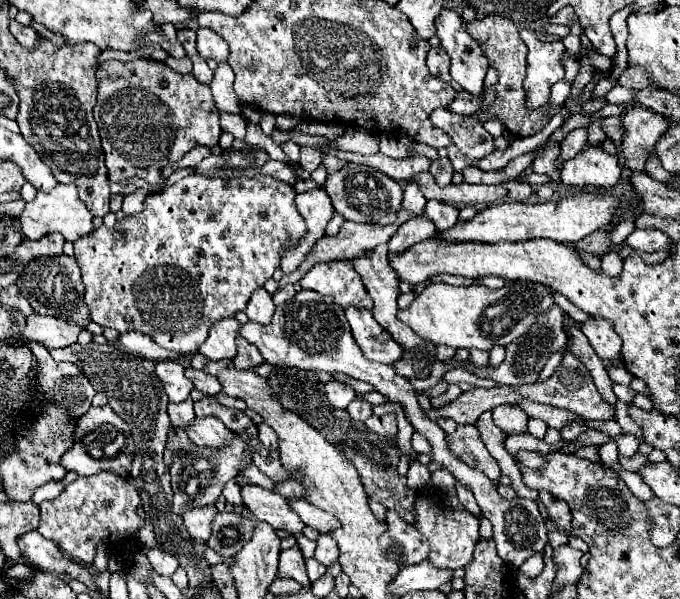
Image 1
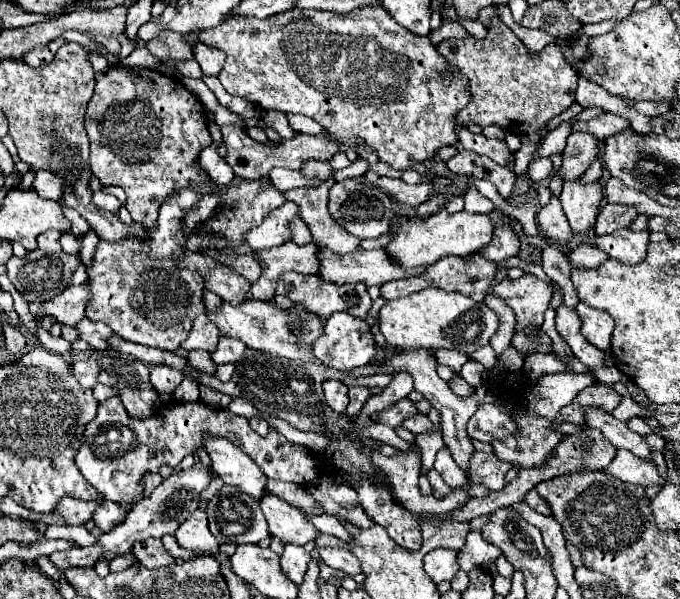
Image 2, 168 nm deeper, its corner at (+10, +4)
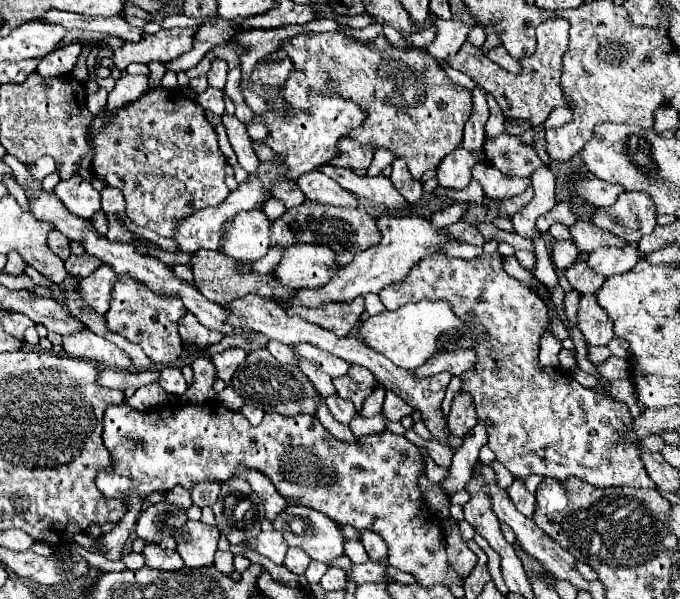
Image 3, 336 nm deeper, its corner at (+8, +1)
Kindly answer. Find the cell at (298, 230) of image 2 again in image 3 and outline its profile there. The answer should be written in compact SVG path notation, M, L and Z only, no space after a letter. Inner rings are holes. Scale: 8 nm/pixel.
M275 245L275 247L269 249L269 253L267 253L263 259L259 259L259 261L255 261L255 263L247 263L247 267L253 269L253 271L257 271L257 273L261 273L261 275L263 275L263 273L273 273L275 267L277 267L279 261L281 261L285 249L287 249L287 247Z

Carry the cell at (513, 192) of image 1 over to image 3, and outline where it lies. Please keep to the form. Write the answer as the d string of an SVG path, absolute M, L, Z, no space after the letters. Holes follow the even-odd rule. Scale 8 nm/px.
M481 87L473 89L473 113L465 125L465 139L463 139L463 147L473 149L475 153L479 153L479 149L483 147L481 143L485 141L485 121L489 117L489 109L487 109L487 99L485 99L485 91Z

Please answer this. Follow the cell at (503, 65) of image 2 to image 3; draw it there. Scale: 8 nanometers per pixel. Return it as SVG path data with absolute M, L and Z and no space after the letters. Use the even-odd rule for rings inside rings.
M547 19L537 27L537 49L533 55L529 57L521 57L517 59L521 65L519 73L509 73L503 67L499 67L497 63L489 61L481 49L473 47L471 43L465 43L461 47L459 53L451 55L451 59L447 59L447 63L457 69L467 73L469 77L473 77L489 95L495 97L495 101L499 103L503 117L505 119L521 119L521 121L529 121L531 127L541 125L547 115L555 109L555 107L571 107L571 99L567 99L563 87L561 87L561 55L567 47L567 37L569 33L569 23L567 19Z

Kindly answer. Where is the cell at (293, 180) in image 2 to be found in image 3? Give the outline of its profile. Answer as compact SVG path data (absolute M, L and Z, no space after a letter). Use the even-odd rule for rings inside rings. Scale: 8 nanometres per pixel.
M311 171L301 175L295 185L305 193L305 197L313 203L327 203L327 205L341 205L341 207L357 207L357 197L349 191L343 191L331 177L323 175L321 171Z

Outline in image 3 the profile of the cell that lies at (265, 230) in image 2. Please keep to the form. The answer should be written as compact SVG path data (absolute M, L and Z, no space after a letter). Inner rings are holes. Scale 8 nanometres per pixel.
M243 211L227 223L221 249L239 261L261 259L269 249L271 225L273 221L263 211Z

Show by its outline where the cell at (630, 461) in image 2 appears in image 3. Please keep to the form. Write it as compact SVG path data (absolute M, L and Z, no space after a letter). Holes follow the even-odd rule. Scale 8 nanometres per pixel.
M483 253L475 259L459 259L447 255L425 257L411 269L403 283L385 287L379 293L379 299L387 309L399 309L401 305L417 303L421 299L447 299L457 315L467 317L469 313L475 313L473 321L481 323L487 329L487 337L475 345L475 353L479 357L477 365L461 375L463 391L473 395L479 419L491 419L493 425L489 427L487 445L495 453L497 461L501 461L513 477L525 479L537 473L541 477L551 477L557 481L577 477L593 487L655 487L643 467L643 461L639 459L639 447L617 439L617 433L631 431L633 417L629 413L629 407L623 401L615 401L597 393L595 389L579 385L569 371L555 369L545 373L539 369L539 343L549 325L547 307L535 291L503 271L499 253Z

